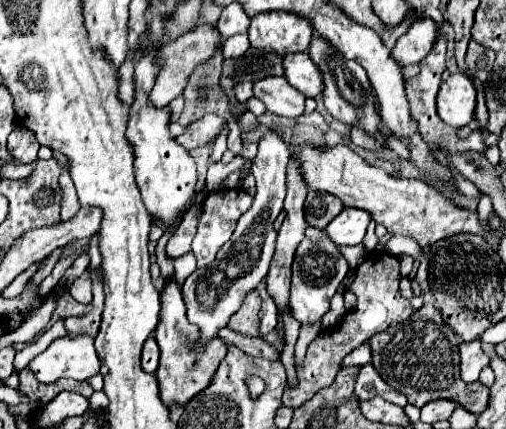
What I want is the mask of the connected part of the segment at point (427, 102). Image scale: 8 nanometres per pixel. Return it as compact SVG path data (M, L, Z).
M442 35L442 37L438 37L438 43L434 45L434 51L430 55L426 55L426 59L420 63L422 65L420 75L416 75L412 79L406 79L406 93L408 93L408 99L410 99L410 111L412 111L414 119L418 121L418 131L422 131L422 137L426 137L426 143L430 143L434 147L442 147L442 149L448 149L448 151L472 149L472 151L486 153L488 145L484 141L488 137L488 131L476 127L468 139L458 139L456 131L452 127L446 127L436 113L436 93L438 93L438 87L442 83L444 55L446 55L446 37Z

